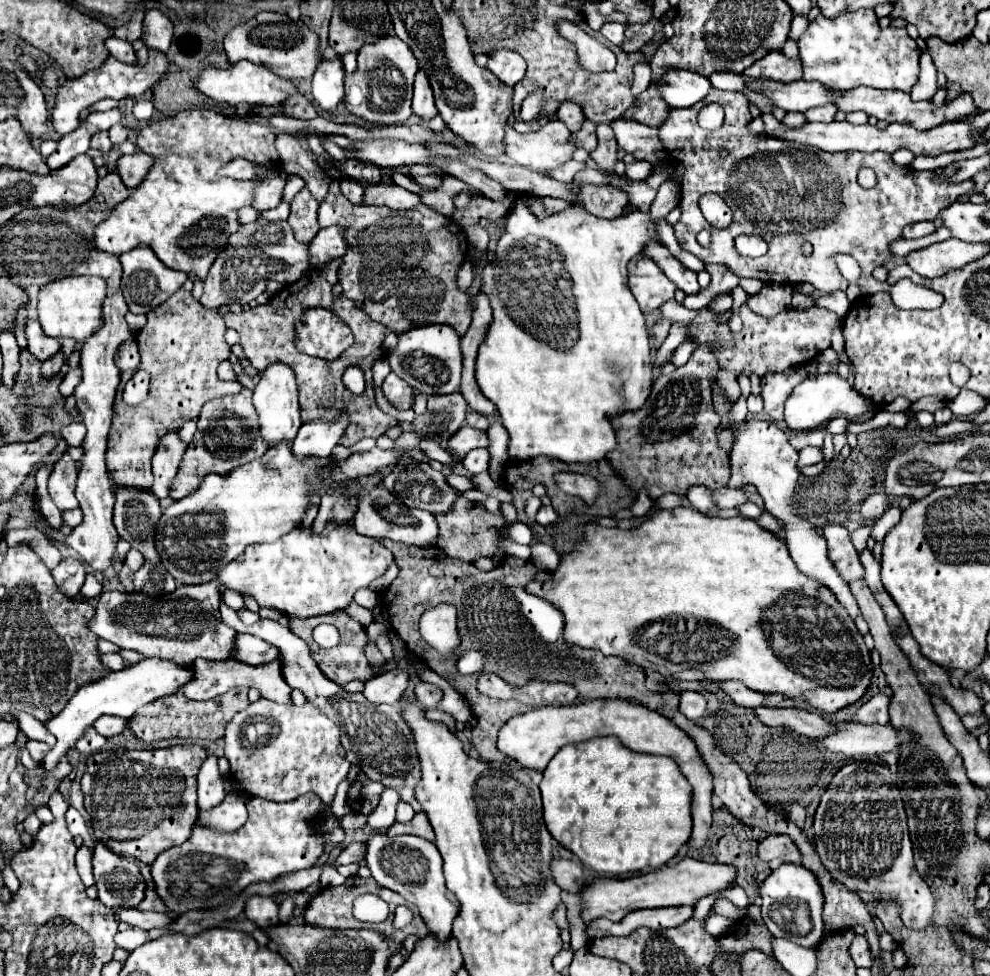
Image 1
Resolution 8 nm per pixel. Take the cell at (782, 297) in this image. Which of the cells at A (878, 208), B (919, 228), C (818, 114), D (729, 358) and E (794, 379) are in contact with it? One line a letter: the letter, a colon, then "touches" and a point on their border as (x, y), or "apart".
A: touches (779, 282)
B: apart
C: apart
D: touches (765, 316)
E: apart

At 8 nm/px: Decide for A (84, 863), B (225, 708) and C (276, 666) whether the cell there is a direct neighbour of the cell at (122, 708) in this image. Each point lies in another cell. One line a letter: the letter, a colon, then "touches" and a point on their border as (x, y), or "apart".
A: apart
B: touches (151, 702)
C: touches (191, 678)

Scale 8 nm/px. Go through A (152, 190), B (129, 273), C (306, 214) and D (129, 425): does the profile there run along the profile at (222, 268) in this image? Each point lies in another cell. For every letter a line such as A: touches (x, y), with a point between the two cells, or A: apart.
A: touches (220, 251)
B: apart
C: touches (294, 234)
D: touches (206, 306)

